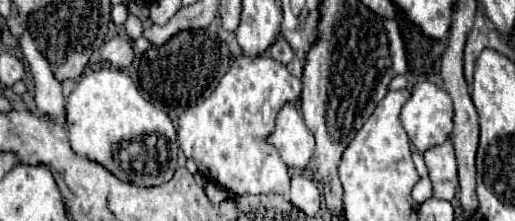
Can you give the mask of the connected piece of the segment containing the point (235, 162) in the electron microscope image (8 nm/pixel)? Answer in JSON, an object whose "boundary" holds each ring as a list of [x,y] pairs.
{"boundary":[[[236,57],[212,95],[180,115],[180,147],[188,159],[194,159],[200,175],[234,195],[288,195],[288,167],[274,145],[266,143],[266,137],[274,129],[274,119],[286,101],[294,105],[300,101],[300,79],[296,79],[286,65],[272,57]]]}

